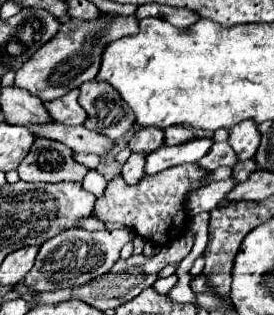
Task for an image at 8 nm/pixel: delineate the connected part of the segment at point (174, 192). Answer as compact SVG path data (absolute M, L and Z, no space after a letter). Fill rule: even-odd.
M182 164L168 168L156 176L144 176L136 186L128 186L122 176L116 176L112 182L108 182L106 192L102 198L96 200L94 216L100 218L102 222L114 222L122 224L126 228L132 228L138 236L162 246L168 244L172 230L176 228L176 218L184 218L184 228L186 228L186 210L184 202L196 186L206 176L204 170L196 168L196 164Z

